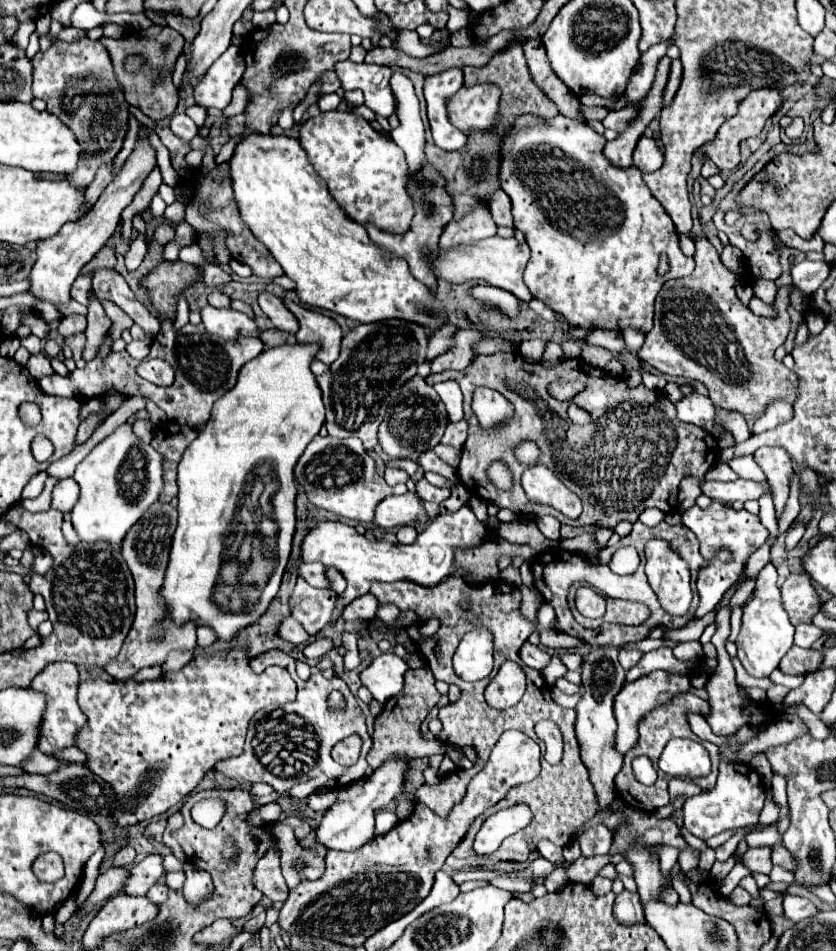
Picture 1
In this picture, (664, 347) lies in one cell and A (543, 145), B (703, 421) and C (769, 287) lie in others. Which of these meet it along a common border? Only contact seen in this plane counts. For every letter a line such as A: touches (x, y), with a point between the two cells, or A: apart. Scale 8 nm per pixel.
A: touches (661, 288)
B: touches (711, 401)
C: touches (775, 296)

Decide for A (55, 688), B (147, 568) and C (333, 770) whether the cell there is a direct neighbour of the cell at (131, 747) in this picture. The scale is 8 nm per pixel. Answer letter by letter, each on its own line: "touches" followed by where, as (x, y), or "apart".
A: touches (80, 710)
B: touches (120, 679)
C: touches (264, 707)

